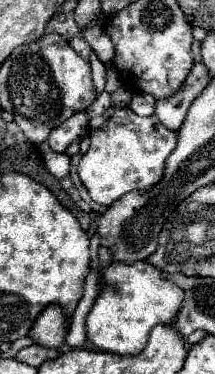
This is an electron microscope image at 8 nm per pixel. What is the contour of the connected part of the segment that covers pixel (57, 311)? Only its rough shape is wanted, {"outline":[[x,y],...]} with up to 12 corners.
{"outline":[[49,306],[35,320],[29,336],[41,346],[61,348],[65,316]]}

